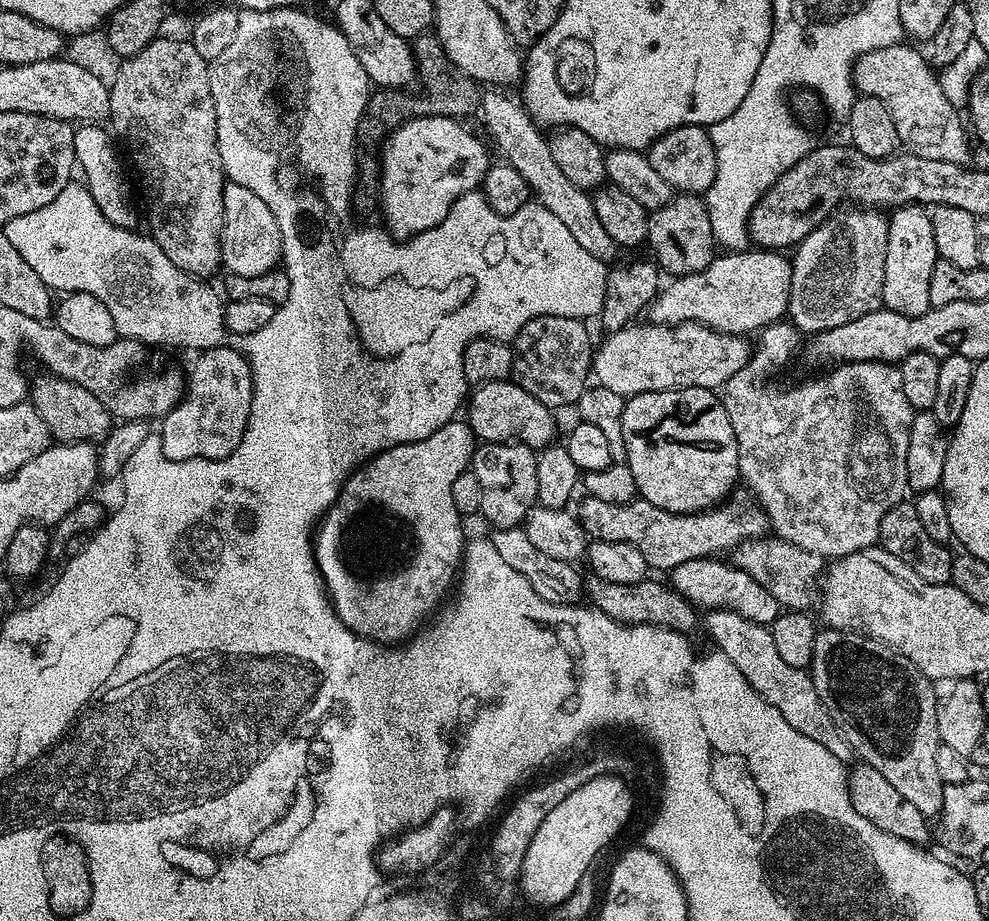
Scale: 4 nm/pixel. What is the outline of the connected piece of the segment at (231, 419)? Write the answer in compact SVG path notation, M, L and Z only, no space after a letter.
M223 344L218 347L201 351L200 356L188 372L185 394L176 404L176 408L165 415L158 430L162 442L163 456L171 461L186 460L224 460L237 449L238 443L245 433L248 421L250 402L253 400L252 371L249 370L248 360L237 347Z

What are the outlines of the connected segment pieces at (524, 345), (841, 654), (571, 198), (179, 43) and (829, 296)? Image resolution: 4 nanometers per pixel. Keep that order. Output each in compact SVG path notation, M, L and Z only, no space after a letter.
M539 316L526 322L516 335L511 379L547 408L559 410L567 404L575 405L589 383L594 343L584 324L575 316Z
M829 627L817 631L814 638L810 675L814 690L818 690L818 698L822 698L822 706L826 706L834 726L838 726L853 753L860 756L863 763L878 770L878 774L882 774L882 778L886 778L902 798L918 806L924 816L939 817L944 808L945 784L942 778L938 778L937 755L941 743L936 713L938 692L932 689L935 688L933 681L926 679L910 658L902 658L902 654L890 646L856 632L840 632Z
M490 88L481 95L480 115L482 114L484 124L503 155L501 157L505 163L518 170L535 201L557 215L588 254L593 254L605 262L613 261L611 259L616 252L618 253L618 248L610 234L603 229L598 214L594 213L591 195L585 189L575 186L574 182L559 169L558 162L550 152L547 137L532 116L525 111L523 105L517 99L515 101L500 92L503 91Z
M167 34L151 40L138 54L121 63L118 76L108 89L108 116L115 135L124 139L128 156L140 171L140 188L148 203L148 228L156 245L184 272L208 278L220 263L222 194L226 177L216 141L214 98L210 94L209 61L194 50L191 39L171 40Z
M848 207L833 212L826 222L822 222L822 226L815 228L802 243L796 245L791 257L792 285L788 295L787 315L801 333L815 334L834 330L834 326L846 326L846 322L854 322L862 318L862 314L876 312L883 305L888 216L874 208Z

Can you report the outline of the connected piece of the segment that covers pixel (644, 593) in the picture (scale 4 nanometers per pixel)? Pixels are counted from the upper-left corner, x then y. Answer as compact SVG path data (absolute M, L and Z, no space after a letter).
M589 575L584 581L587 603L602 610L602 614L614 618L614 622L619 624L657 624L675 632L692 634L692 631L698 628L697 609L667 583L659 584L652 579L645 578L633 584L623 584L606 582L606 578Z

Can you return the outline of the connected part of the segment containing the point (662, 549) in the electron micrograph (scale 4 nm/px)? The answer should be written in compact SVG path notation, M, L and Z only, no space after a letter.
M740 486L727 498L720 501L714 508L707 508L704 512L667 512L650 502L639 498L628 504L615 504L614 502L601 502L599 498L585 495L580 504L578 519L585 533L592 540L602 542L628 542L630 546L638 546L642 550L642 558L646 558L649 569L664 568L674 569L689 562L690 559L706 559L708 557L719 557L722 553L731 553L732 549L747 540L759 540L769 531L768 516L764 513L764 507L756 500L756 495L749 492L747 487Z

